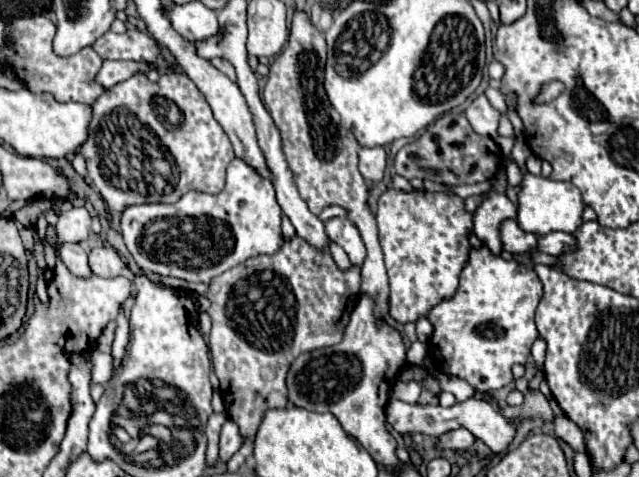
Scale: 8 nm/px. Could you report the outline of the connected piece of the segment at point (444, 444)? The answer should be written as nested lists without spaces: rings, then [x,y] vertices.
[[[456,429],[456,431],[448,431],[442,437],[438,437],[438,441],[434,443],[436,449],[454,449],[454,451],[466,451],[476,439],[472,437],[472,433],[468,433],[466,429]]]

